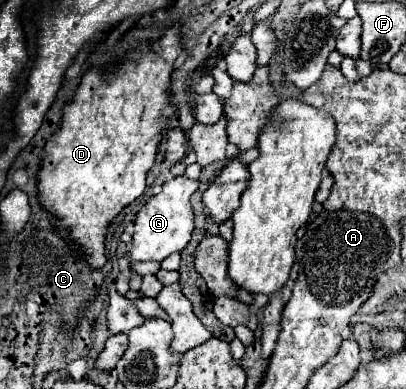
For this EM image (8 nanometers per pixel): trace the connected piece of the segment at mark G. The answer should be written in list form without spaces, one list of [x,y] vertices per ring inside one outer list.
[[[173,177],[163,183],[161,193],[147,199],[141,211],[135,215],[135,233],[133,233],[133,249],[129,251],[129,259],[137,261],[163,261],[171,253],[179,253],[191,239],[193,231],[193,211],[189,197],[197,191],[199,181],[187,177]]]

